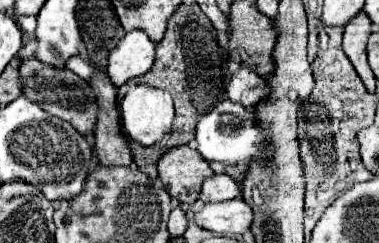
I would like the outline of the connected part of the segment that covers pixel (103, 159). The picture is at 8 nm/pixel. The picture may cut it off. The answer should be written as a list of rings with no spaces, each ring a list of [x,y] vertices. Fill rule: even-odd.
[[[95,69],[95,77],[89,81],[99,101],[99,119],[95,129],[95,153],[99,165],[103,167],[129,167],[133,163],[131,147],[121,133],[119,107],[117,107],[117,89],[109,81],[109,77]]]

